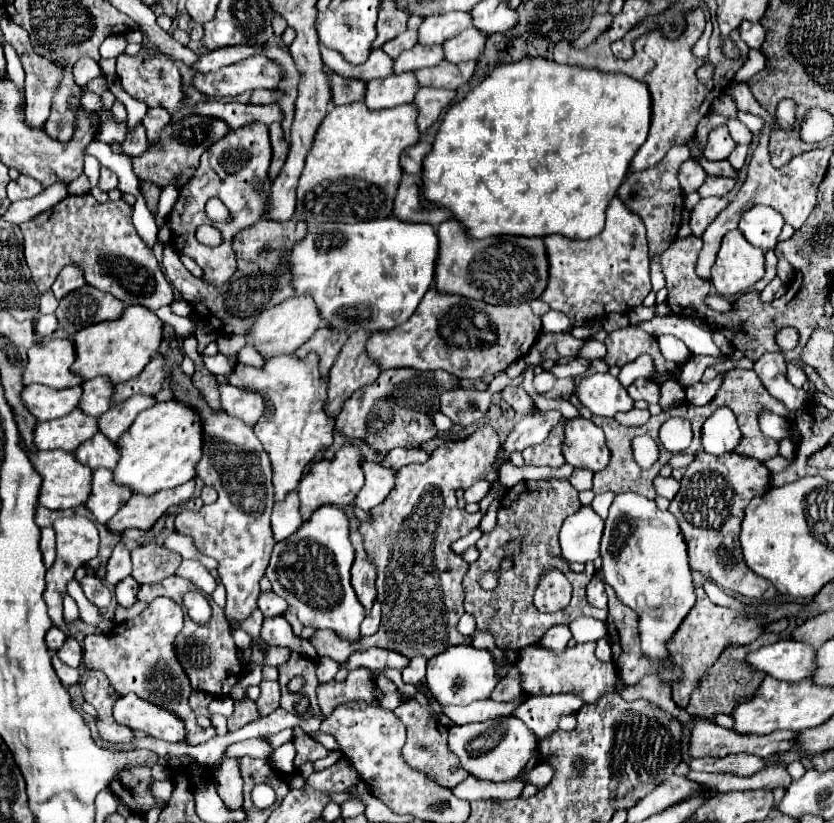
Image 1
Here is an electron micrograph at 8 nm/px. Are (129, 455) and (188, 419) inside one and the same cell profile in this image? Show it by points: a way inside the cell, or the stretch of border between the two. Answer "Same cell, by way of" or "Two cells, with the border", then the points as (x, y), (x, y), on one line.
Same cell, by way of (144, 438)

